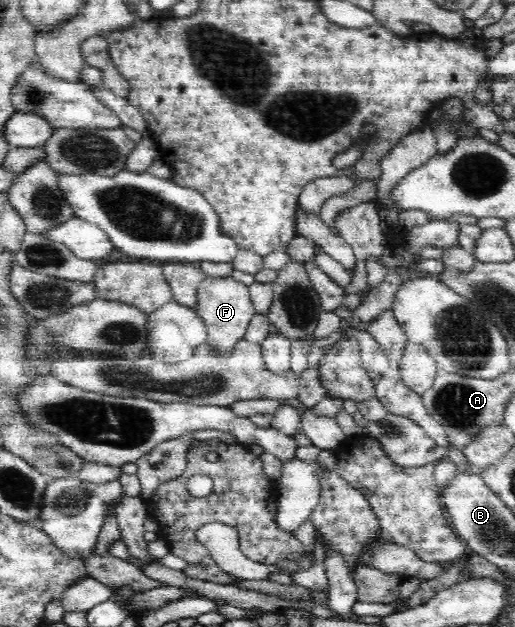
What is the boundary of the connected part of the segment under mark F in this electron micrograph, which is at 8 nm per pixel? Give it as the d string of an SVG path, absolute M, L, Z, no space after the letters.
M209 277L198 284L196 295L198 295L198 302L194 310L206 323L206 343L215 351L230 352L239 340L244 339L250 320L257 313L248 286L233 280L232 277Z

